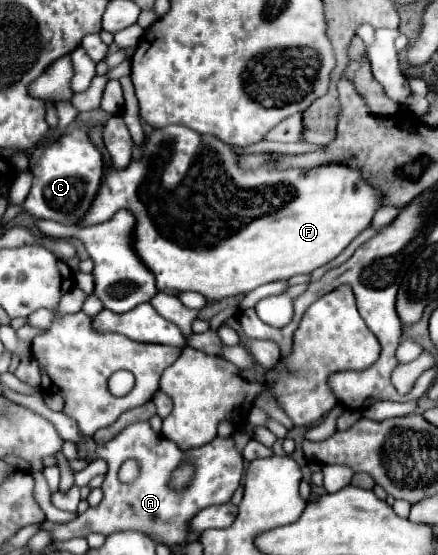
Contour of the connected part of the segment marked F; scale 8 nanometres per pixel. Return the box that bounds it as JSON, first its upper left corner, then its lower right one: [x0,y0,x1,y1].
[80,126,382,300]

